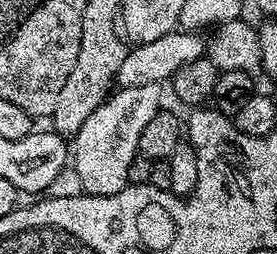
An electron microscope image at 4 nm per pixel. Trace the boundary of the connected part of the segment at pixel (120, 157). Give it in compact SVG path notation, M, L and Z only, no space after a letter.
M146 84L142 88L119 87L108 95L106 101L94 112L90 112L86 124L74 136L72 146L72 166L82 180L83 191L90 195L114 195L128 185L130 164L138 156L139 141L146 124L154 119L156 113L162 109L160 103L161 87L157 84Z

